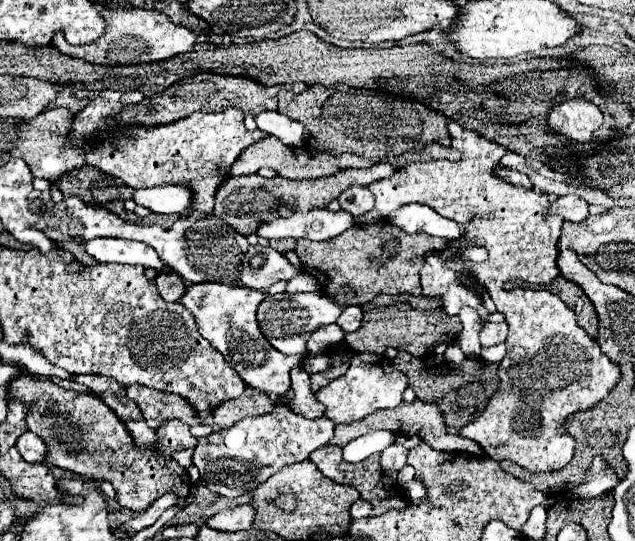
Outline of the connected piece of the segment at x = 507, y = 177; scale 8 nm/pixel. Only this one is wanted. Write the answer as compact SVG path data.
M495 168L495 176L499 176L501 180L513 184L513 186L521 186L521 188L527 188L531 190L531 182L525 174L517 172L517 170L507 170L507 168Z

